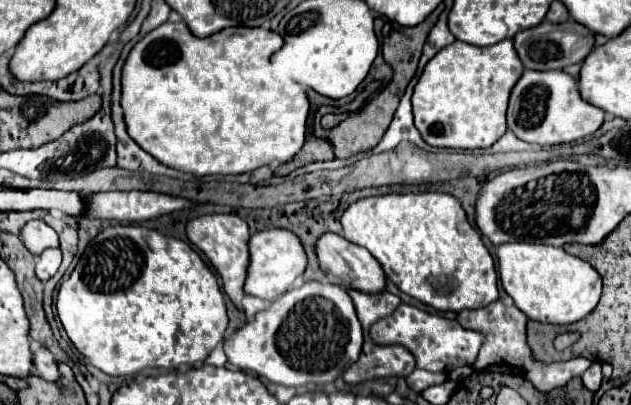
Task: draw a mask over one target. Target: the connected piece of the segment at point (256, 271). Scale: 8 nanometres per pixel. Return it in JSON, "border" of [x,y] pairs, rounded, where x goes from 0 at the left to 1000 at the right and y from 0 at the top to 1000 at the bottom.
{"border":[[[429,563],[401,578],[395,598],[395,622],[398,622],[398,652],[395,652],[395,686],[388,696],[388,721],[398,731],[439,736],[448,721],[455,721],[487,662],[483,612],[474,583],[464,578],[461,568]]]}

